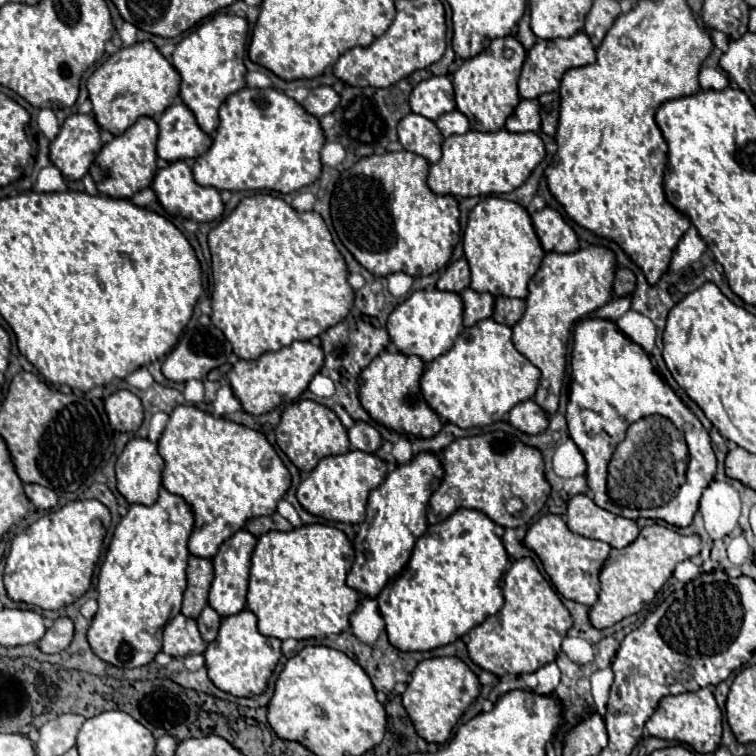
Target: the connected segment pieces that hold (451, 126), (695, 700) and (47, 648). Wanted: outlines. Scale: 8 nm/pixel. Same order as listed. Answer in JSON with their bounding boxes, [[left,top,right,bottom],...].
[[436,110,470,138],[646,688,722,754],[38,618,74,654]]

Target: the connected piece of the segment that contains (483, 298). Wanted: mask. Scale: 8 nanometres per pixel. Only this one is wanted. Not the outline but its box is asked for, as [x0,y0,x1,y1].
[460,288,494,328]

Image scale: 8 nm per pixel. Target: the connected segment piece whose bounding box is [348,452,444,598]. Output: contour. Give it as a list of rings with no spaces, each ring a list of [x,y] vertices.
[[[424,452],[408,464],[396,466],[382,482],[382,486],[370,494],[366,520],[360,524],[360,530],[354,538],[356,558],[352,570],[348,572],[350,588],[356,588],[356,592],[362,596],[376,598],[384,584],[388,584],[388,580],[396,578],[404,570],[416,540],[428,530],[426,504],[432,494],[432,484],[436,490],[440,486],[442,474],[444,472],[438,456]]]

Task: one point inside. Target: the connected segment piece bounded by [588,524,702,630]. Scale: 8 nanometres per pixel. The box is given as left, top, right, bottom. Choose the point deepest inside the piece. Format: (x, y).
(630, 578)

